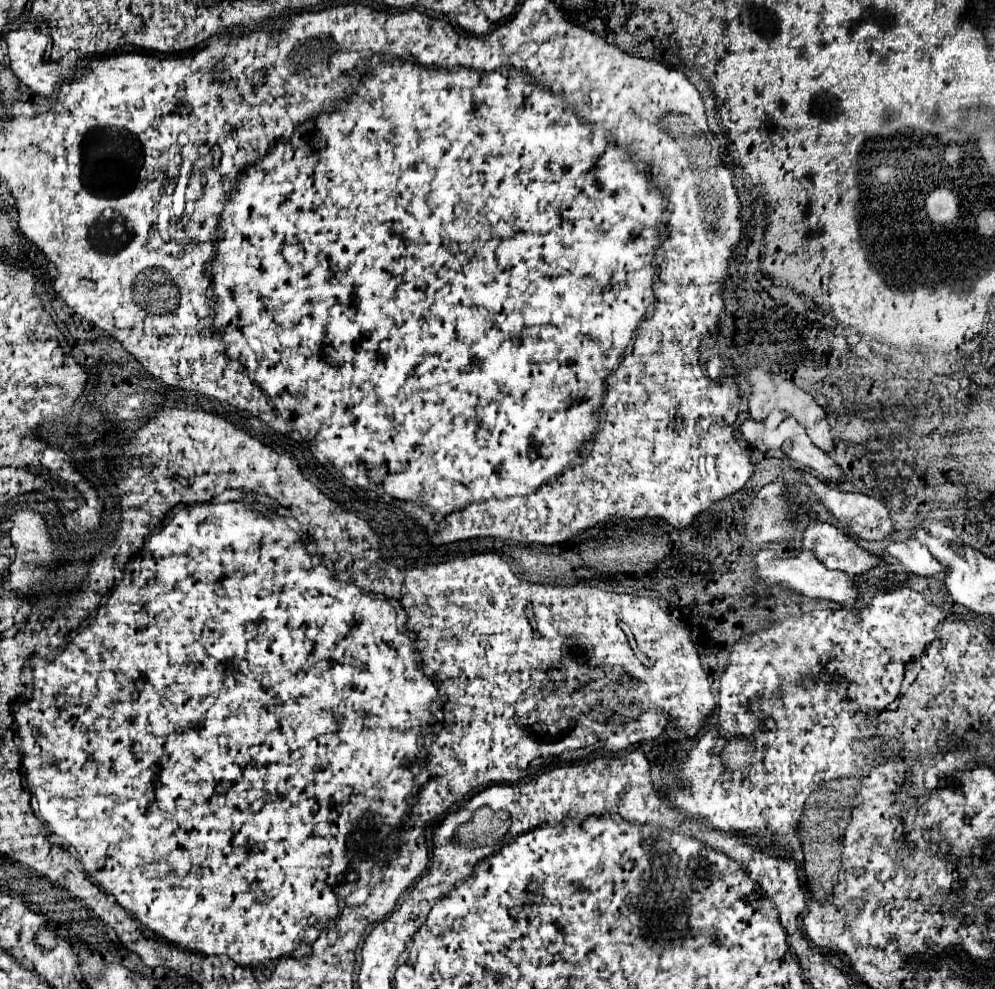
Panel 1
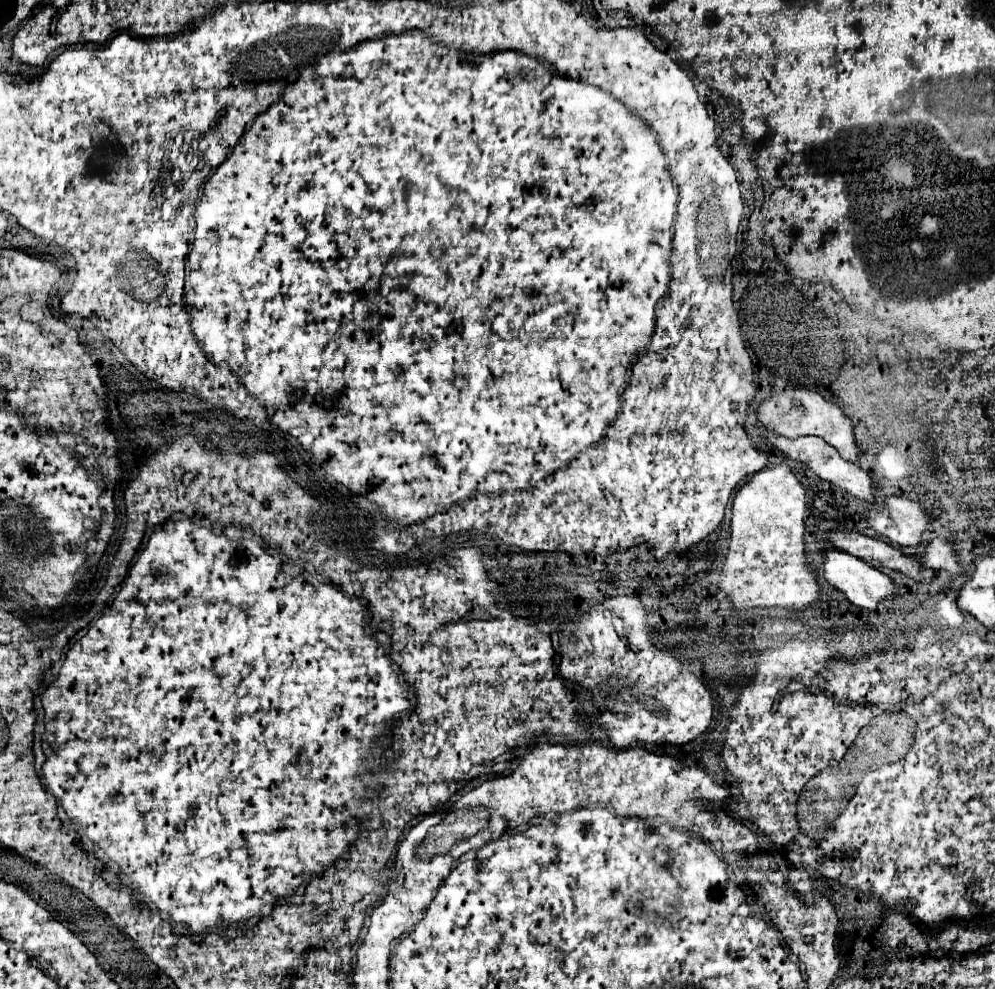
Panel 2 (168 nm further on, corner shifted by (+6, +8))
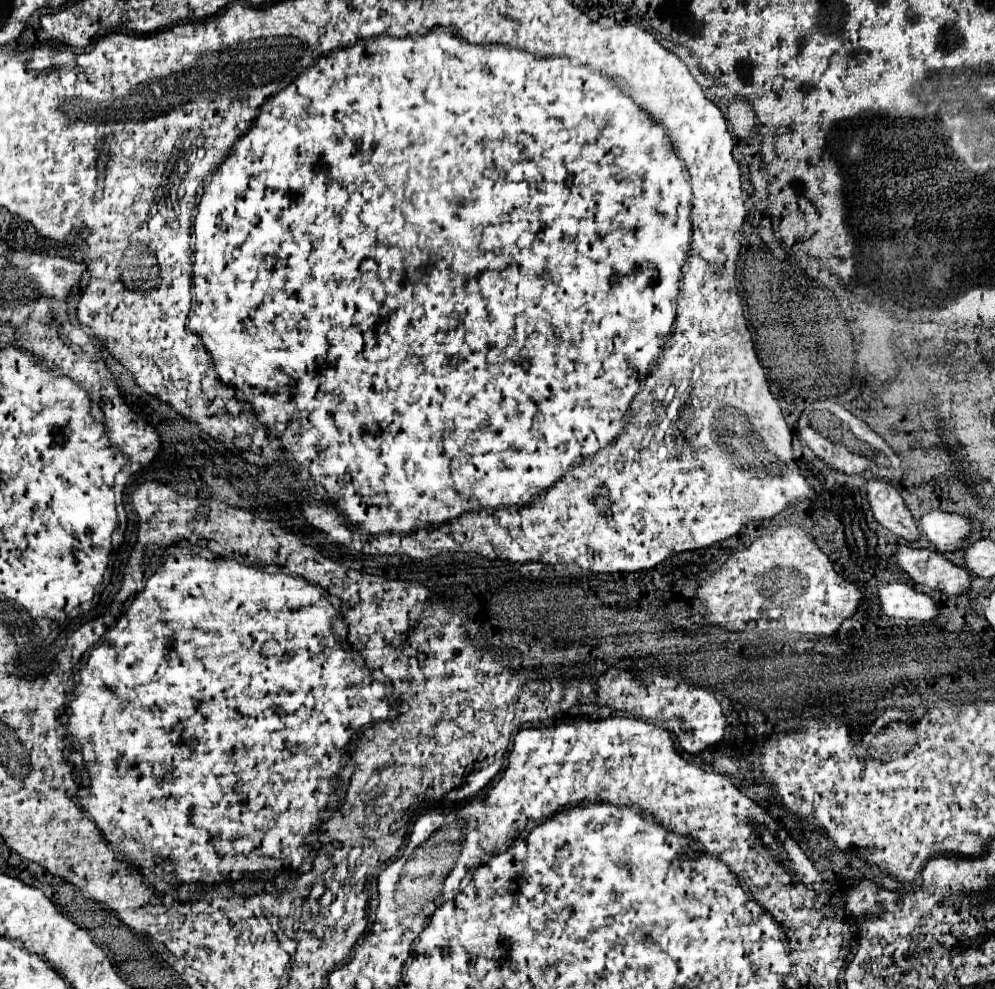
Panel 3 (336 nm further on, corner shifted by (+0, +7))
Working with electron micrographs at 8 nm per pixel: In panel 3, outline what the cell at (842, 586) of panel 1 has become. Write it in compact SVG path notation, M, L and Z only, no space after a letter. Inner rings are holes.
M902 582L878 584L880 606L886 616L892 618L910 618L918 622L932 622L938 618L938 602L922 592L916 592L912 586Z

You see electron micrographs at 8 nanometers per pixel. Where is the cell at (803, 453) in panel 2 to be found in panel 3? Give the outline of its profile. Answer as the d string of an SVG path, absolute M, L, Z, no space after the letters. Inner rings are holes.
M866 480L866 490L868 490L868 502L874 512L874 518L884 528L904 538L906 542L916 542L920 538L918 524L912 512L906 508L902 496L894 486L890 486L890 482Z

